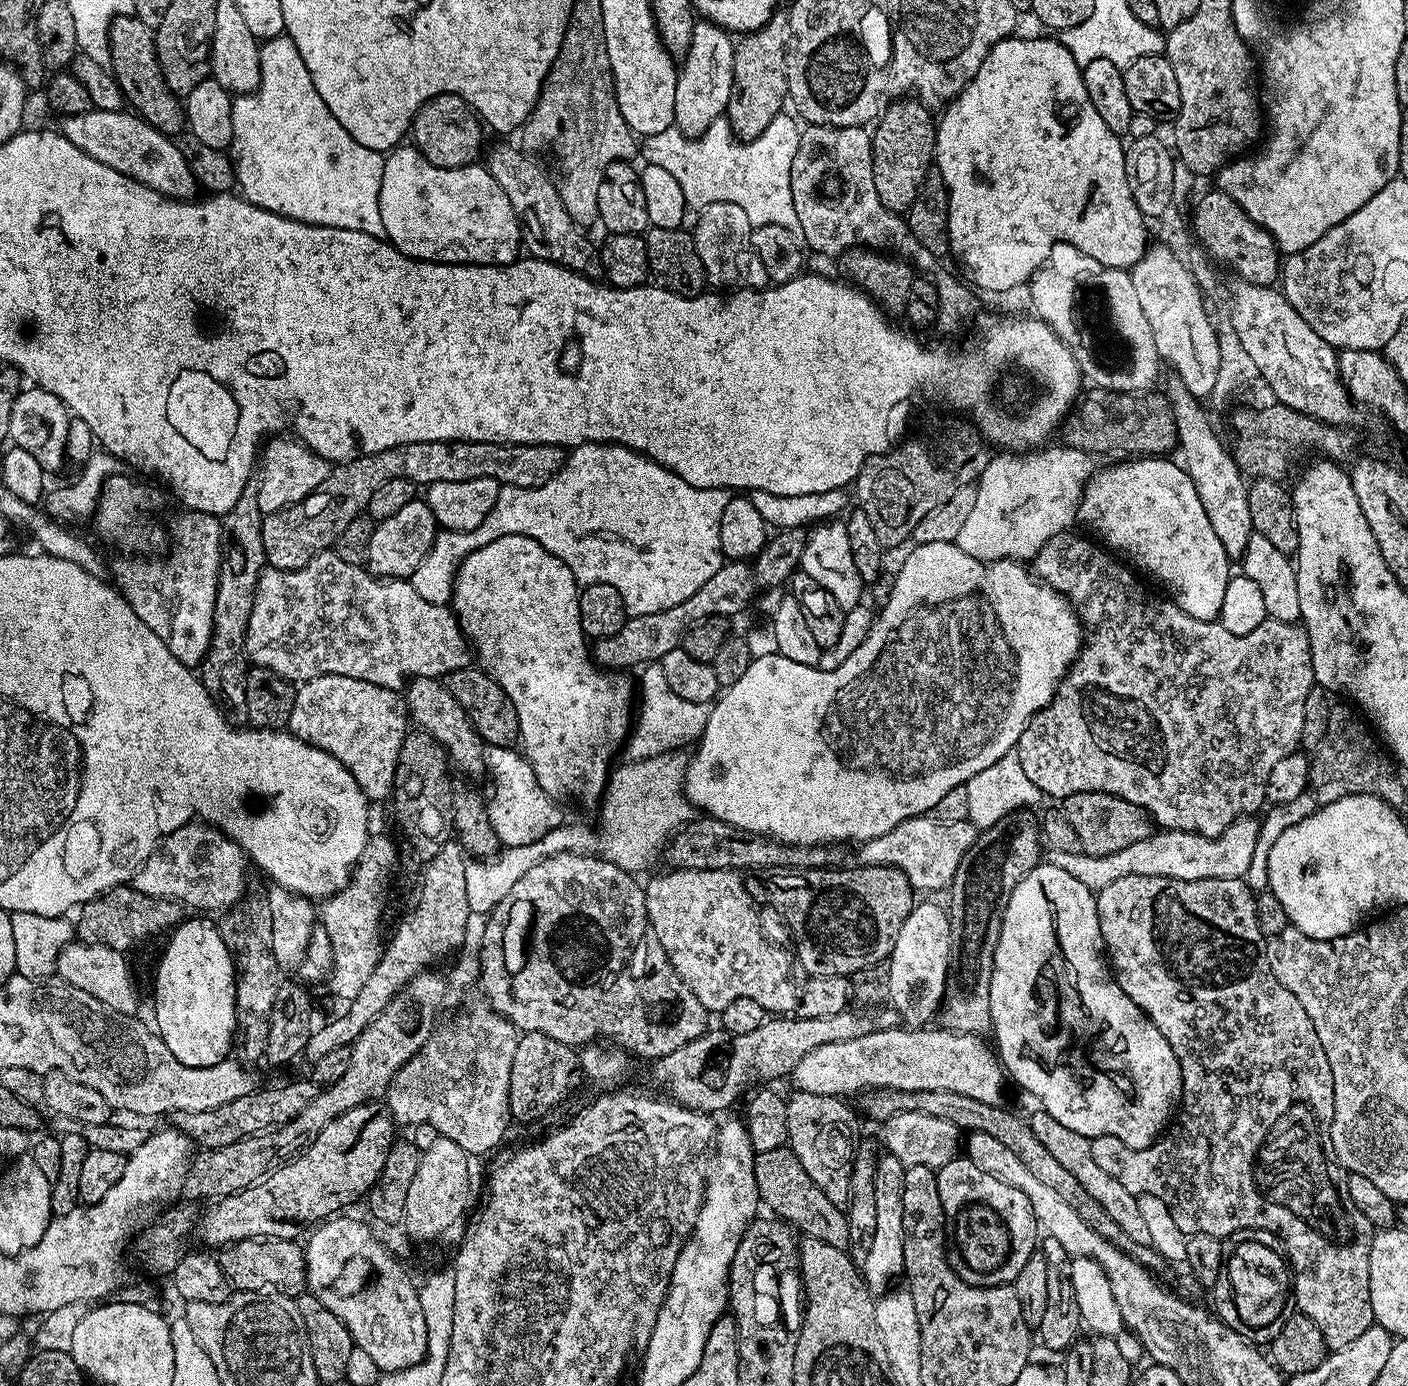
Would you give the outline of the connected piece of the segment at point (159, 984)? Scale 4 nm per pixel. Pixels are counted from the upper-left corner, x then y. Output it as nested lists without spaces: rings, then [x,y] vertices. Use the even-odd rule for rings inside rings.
[[[200,914],[193,916],[196,916],[193,920],[185,918],[171,929],[170,935],[167,937],[167,939],[169,938],[168,945],[165,946],[164,953],[160,956],[160,965],[156,968],[156,1024],[154,1023],[154,1028],[166,1042],[170,1054],[174,1054],[174,1058],[178,1058],[178,1062],[182,1062],[186,1066],[201,1068],[202,1066],[214,1066],[218,1062],[222,1062],[233,1051],[236,1035],[236,969],[226,942],[222,942],[220,937],[217,921],[215,919],[213,921],[208,920],[212,918],[205,918]]]

